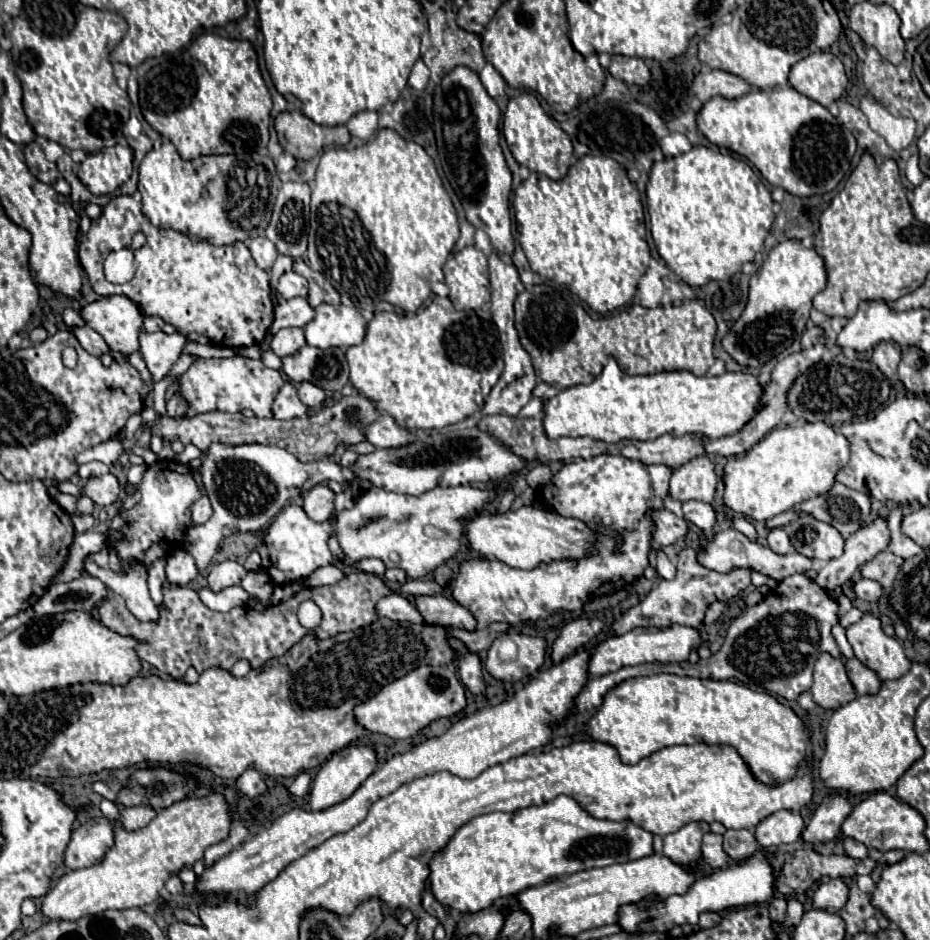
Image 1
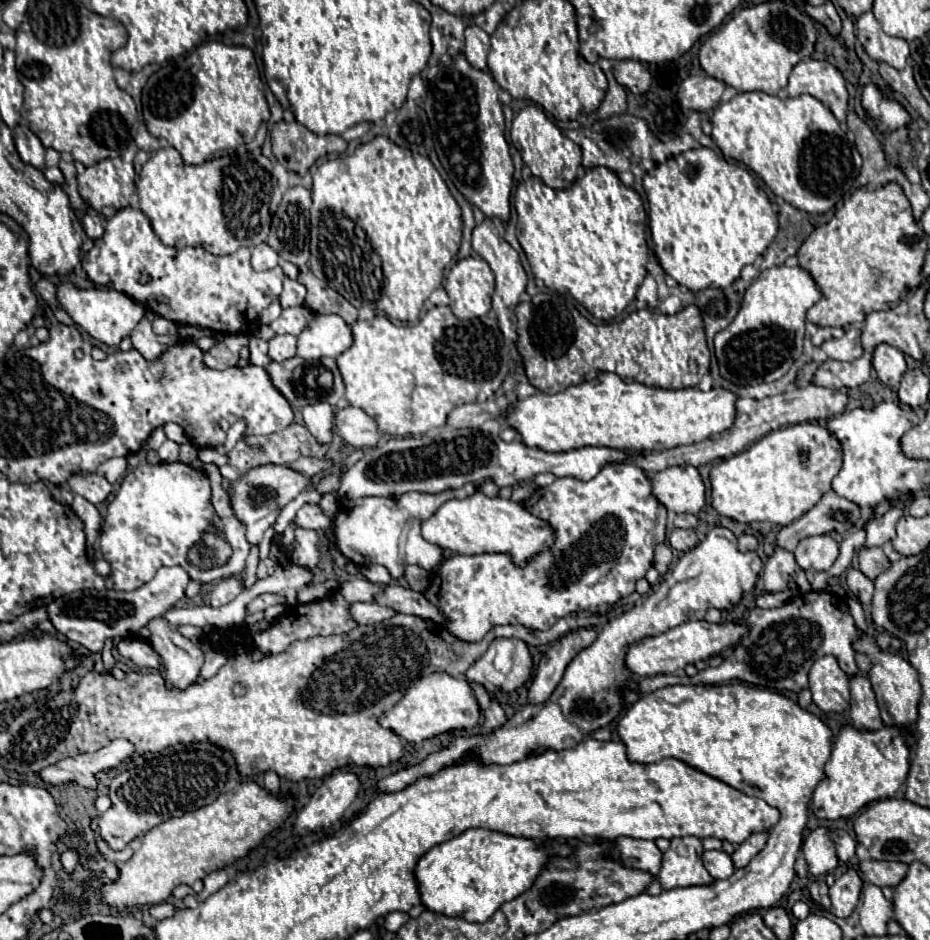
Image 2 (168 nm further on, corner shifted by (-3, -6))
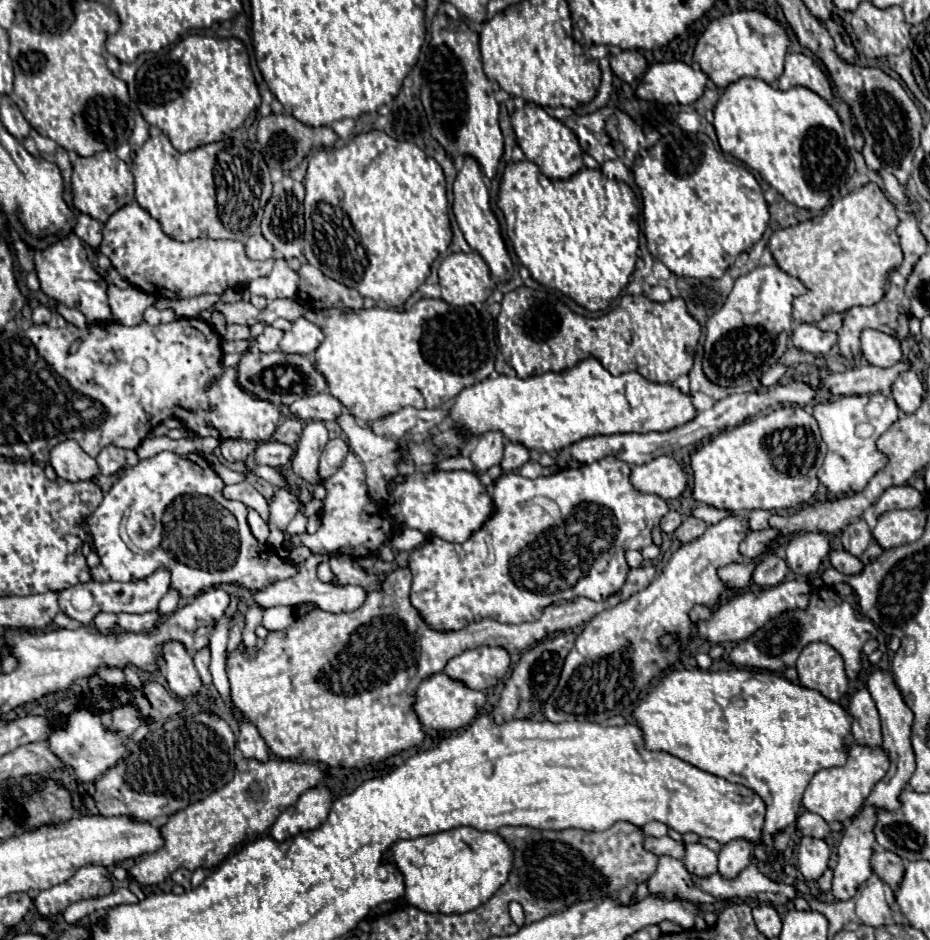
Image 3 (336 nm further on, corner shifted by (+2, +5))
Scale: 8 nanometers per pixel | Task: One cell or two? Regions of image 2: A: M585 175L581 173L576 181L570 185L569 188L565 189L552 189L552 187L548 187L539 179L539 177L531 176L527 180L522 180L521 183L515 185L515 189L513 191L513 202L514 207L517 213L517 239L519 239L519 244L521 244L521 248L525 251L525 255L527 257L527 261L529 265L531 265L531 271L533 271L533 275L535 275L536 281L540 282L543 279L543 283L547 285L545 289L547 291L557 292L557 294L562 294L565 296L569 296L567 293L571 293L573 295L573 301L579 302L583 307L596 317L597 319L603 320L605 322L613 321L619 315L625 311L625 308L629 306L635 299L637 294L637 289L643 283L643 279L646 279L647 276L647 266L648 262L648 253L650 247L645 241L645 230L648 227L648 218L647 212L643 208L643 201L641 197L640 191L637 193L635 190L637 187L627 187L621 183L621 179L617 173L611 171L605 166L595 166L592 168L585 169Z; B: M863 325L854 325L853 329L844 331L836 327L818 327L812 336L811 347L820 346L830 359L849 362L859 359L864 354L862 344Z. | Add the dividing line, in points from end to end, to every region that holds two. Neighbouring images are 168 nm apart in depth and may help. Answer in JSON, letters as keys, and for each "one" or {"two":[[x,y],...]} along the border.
{"A":"one","B":{"two":[[844,331],[839,337],[827,339],[820,346]]}}

